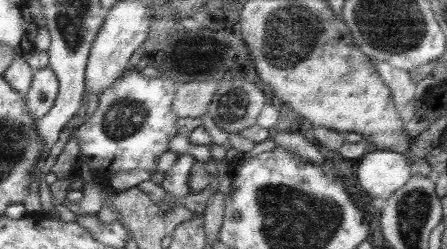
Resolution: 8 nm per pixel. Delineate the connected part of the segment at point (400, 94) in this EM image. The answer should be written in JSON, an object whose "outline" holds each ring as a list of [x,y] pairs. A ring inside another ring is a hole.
{"outline":[[[371,61],[371,65],[375,67],[375,71],[379,73],[379,77],[383,83],[387,85],[391,93],[391,99],[396,109],[409,105],[409,101],[414,99],[415,86],[411,82],[408,72],[389,66],[385,62]]]}

